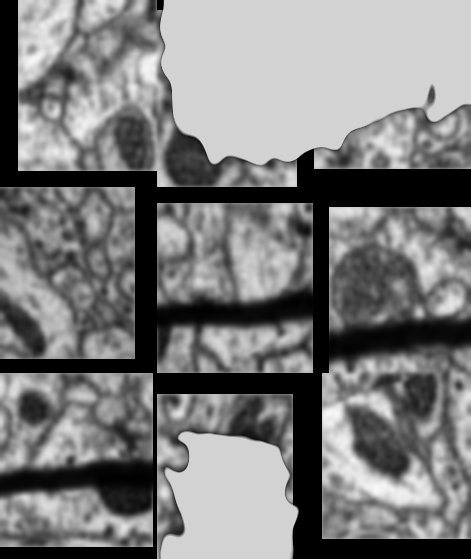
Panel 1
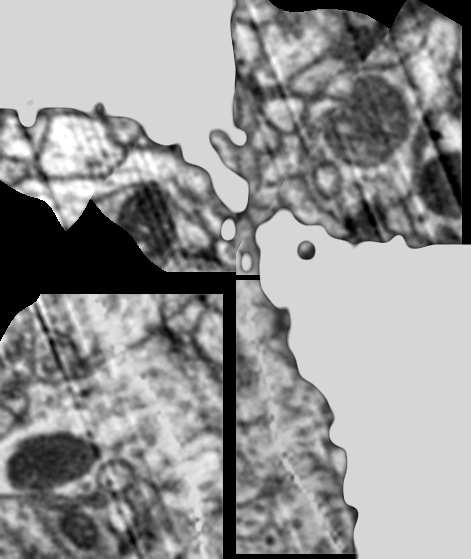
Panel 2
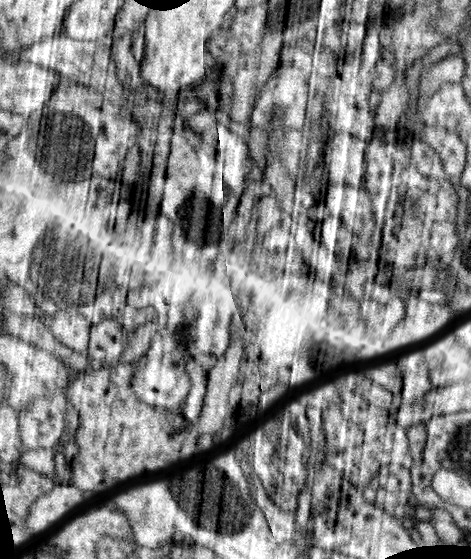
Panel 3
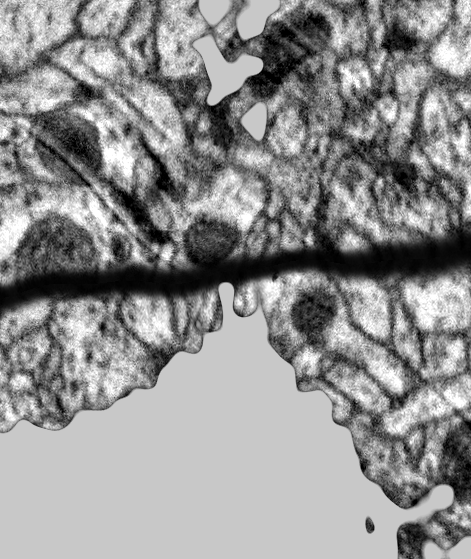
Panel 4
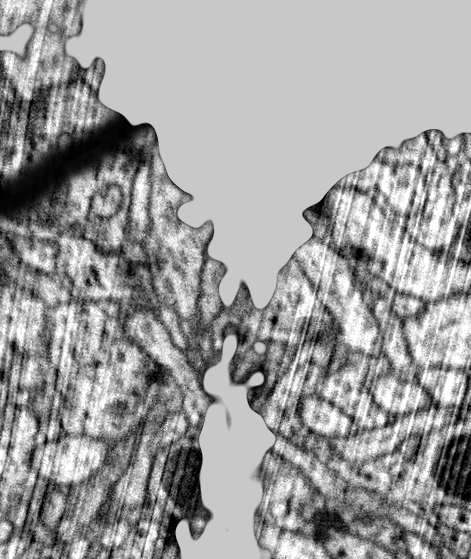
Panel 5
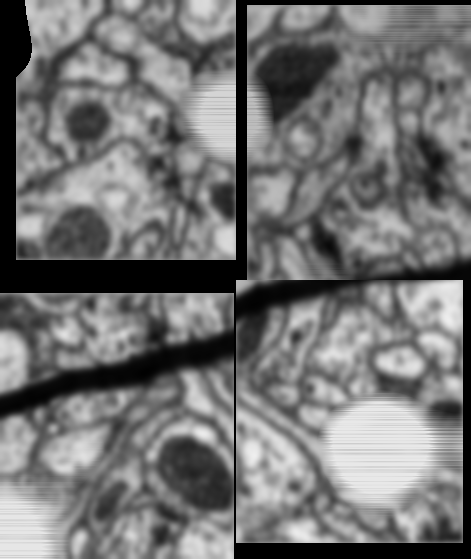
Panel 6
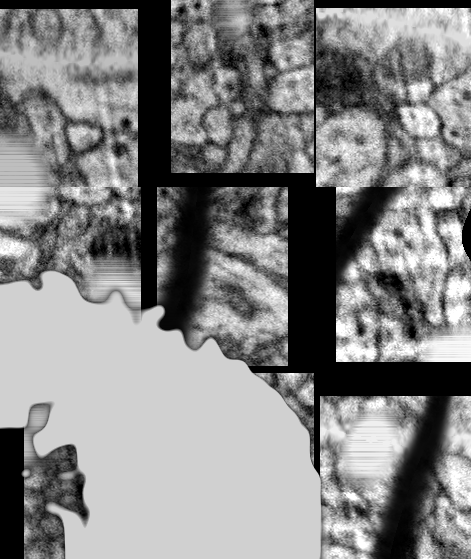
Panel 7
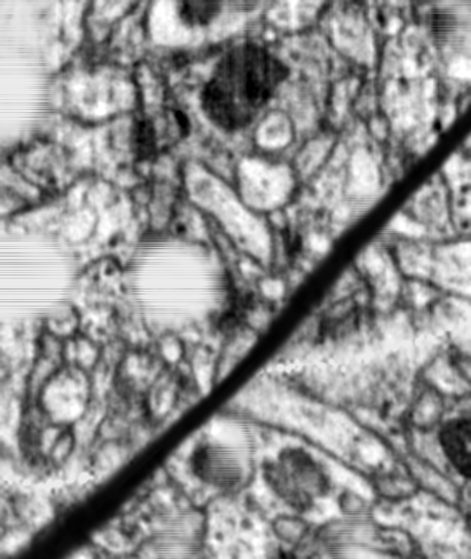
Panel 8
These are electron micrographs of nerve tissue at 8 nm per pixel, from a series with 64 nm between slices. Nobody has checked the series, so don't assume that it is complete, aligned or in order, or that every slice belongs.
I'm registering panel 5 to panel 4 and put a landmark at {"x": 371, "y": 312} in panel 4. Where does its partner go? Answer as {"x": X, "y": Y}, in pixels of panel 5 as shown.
{"x": 366, "y": 340}

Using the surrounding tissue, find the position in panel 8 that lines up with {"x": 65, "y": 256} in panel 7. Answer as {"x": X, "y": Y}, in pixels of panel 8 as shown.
{"x": 420, "y": 451}

